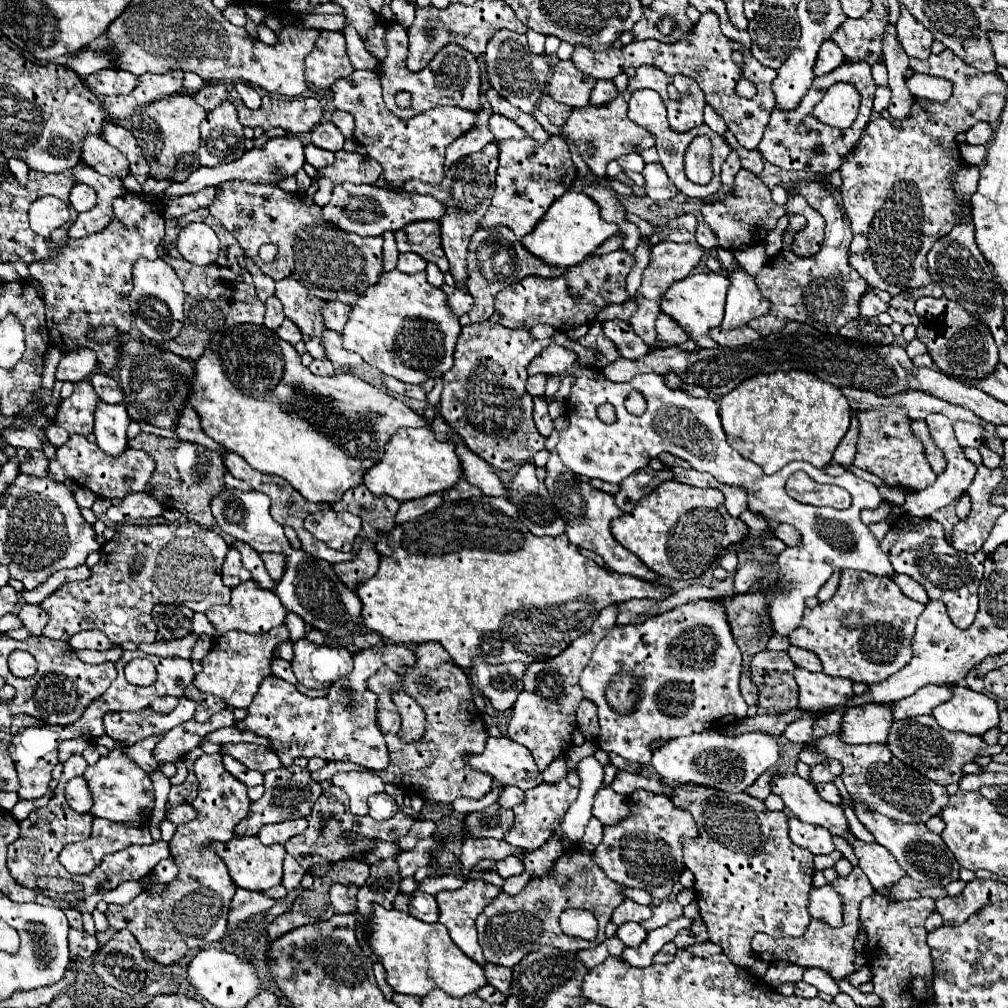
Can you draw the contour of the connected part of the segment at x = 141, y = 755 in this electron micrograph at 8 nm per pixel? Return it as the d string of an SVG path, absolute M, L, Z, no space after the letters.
M154 735L154 737L148 737L136 745L130 745L130 749L126 749L126 757L130 757L134 763L138 763L144 771L154 771L158 769L158 763L152 759L152 749L156 747L156 743L162 739L164 735Z

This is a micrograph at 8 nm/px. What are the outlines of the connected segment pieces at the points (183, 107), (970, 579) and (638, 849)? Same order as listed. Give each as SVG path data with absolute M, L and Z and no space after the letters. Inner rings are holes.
M176 95L168 99L160 99L152 103L152 107L144 107L132 117L132 133L142 147L146 161L150 163L150 175L156 179L184 181L196 167L198 161L198 145L200 145L200 123L204 121L206 111L194 103L190 95Z
M900 515L892 523L890 531L880 543L882 551L888 555L896 573L906 573L924 585L930 599L940 599L946 603L948 613L956 627L968 629L978 611L978 585L982 579L984 551L964 553L956 551L944 537L944 527L930 517L910 517Z
M636 789L632 795L628 795L628 807L630 807L630 817L624 823L616 825L614 831L606 831L604 827L604 839L594 851L596 865L604 869L604 873L620 885L644 889L654 899L666 899L672 893L672 887L678 883L678 877L684 869L680 839L682 835L698 835L696 823L688 817L688 811L680 811L672 807L672 801L666 795L658 795L644 789Z

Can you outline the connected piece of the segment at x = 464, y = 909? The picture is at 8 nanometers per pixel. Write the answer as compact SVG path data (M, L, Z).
M466 881L464 887L456 889L456 891L440 891L436 895L438 907L440 907L440 923L446 925L446 929L450 931L452 941L470 957L474 959L478 965L484 965L484 955L482 949L478 945L478 933L476 933L476 915L480 915L484 911L484 907L500 893L498 887L484 883L484 881Z

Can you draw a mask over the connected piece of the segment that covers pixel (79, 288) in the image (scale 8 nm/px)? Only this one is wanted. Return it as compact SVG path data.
M134 193L118 197L114 201L114 221L108 225L108 229L82 239L68 239L66 245L56 247L56 255L52 255L52 259L28 263L32 279L44 285L46 324L48 333L52 335L52 344L63 354L70 353L70 349L76 345L90 347L105 374L116 365L118 345L88 341L86 331L102 323L112 323L124 333L132 329L132 311L128 307L128 295L132 291L132 267L140 257L156 261L156 249L164 237L164 225L156 225L162 219L156 207L150 205L154 199L158 197L146 195L146 199L140 199L140 195Z

